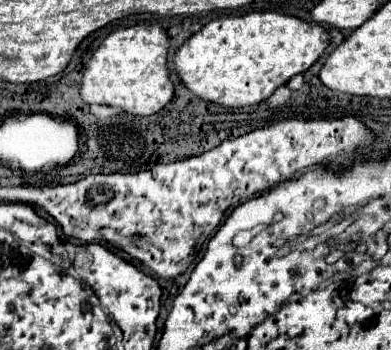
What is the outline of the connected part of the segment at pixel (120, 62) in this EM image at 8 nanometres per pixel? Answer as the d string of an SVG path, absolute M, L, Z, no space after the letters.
M142 23L112 31L86 65L80 95L86 103L118 107L130 115L146 117L162 111L174 99L174 83L168 71L170 37L160 23Z

